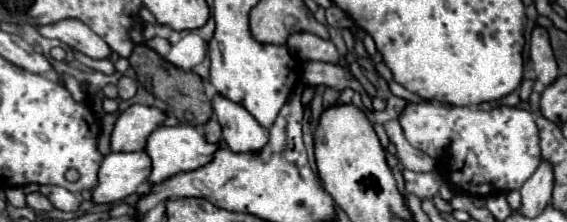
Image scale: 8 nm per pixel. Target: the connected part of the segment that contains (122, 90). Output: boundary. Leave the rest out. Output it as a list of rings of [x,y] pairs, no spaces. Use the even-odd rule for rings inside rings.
[[[120,77],[120,81],[118,81],[118,93],[120,93],[120,99],[122,99],[122,101],[132,99],[134,93],[136,93],[136,89],[138,89],[138,83],[136,83],[134,79],[130,79],[130,77]]]

